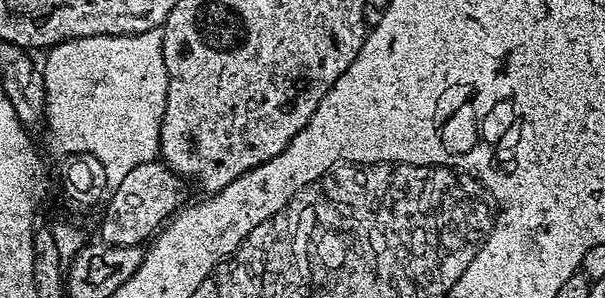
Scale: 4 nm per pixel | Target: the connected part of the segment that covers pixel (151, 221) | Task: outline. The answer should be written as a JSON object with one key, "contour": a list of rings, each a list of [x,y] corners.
{"contour":[[[155,159],[148,163],[140,163],[136,167],[132,167],[132,171],[128,171],[128,175],[117,178],[116,184],[113,186],[112,192],[109,194],[108,200],[105,202],[106,210],[102,213],[102,237],[100,237],[101,244],[104,245],[115,245],[116,247],[142,247],[147,244],[183,208],[186,193],[182,190],[182,184],[184,184],[183,178],[179,174],[175,173],[173,169],[167,167],[161,160]]]}

